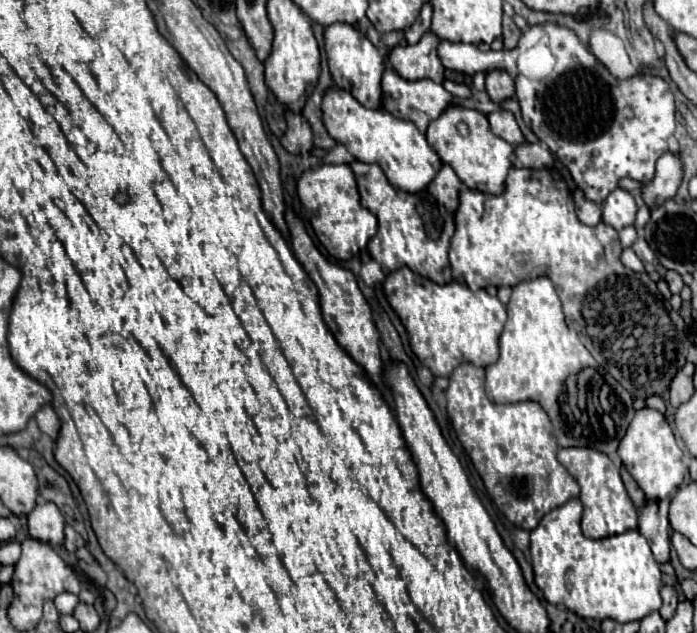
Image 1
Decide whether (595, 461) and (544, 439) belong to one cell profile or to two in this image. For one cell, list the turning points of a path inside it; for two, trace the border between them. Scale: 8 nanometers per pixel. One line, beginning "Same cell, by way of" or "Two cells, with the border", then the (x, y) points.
Two cells, with the border (560, 447), (557, 452), (557, 460), (567, 468), (569, 474), (579, 483), (579, 497)

